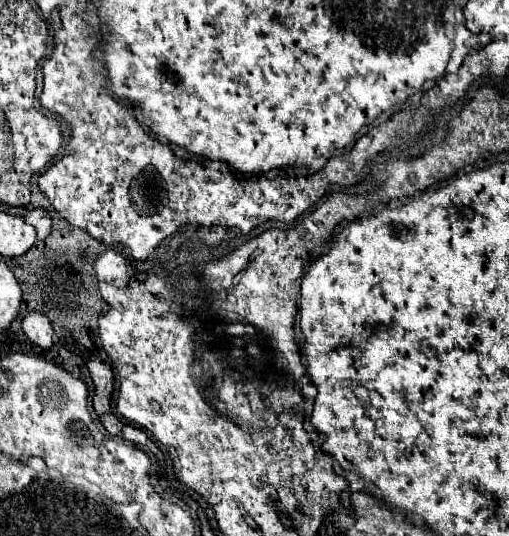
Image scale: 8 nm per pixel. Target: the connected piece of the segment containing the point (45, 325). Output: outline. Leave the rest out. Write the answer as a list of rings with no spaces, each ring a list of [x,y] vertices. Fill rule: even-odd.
[[[29,313],[23,319],[23,331],[25,331],[27,339],[31,343],[35,343],[37,347],[41,347],[45,351],[53,347],[53,329],[51,329],[51,323],[45,315]]]

